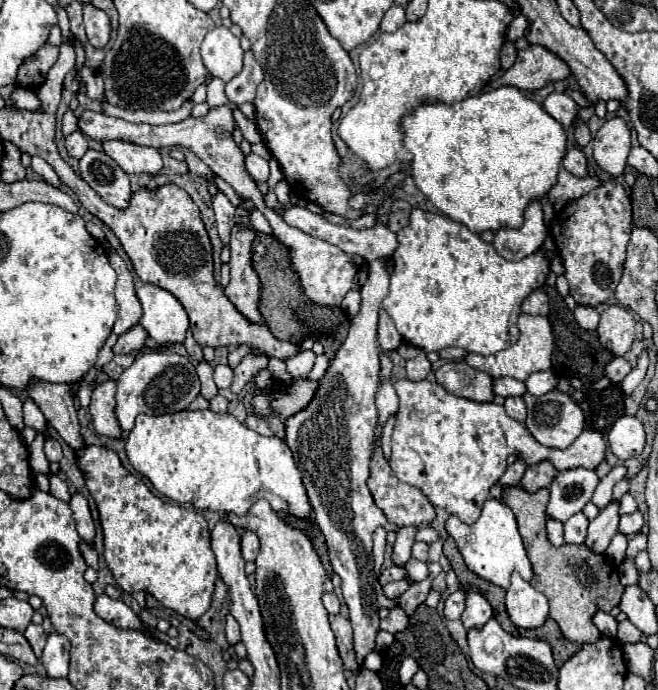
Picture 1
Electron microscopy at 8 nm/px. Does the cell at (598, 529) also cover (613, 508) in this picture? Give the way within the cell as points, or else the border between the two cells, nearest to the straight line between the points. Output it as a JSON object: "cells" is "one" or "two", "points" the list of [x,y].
{"cells":"one","points":[[604,518]]}

